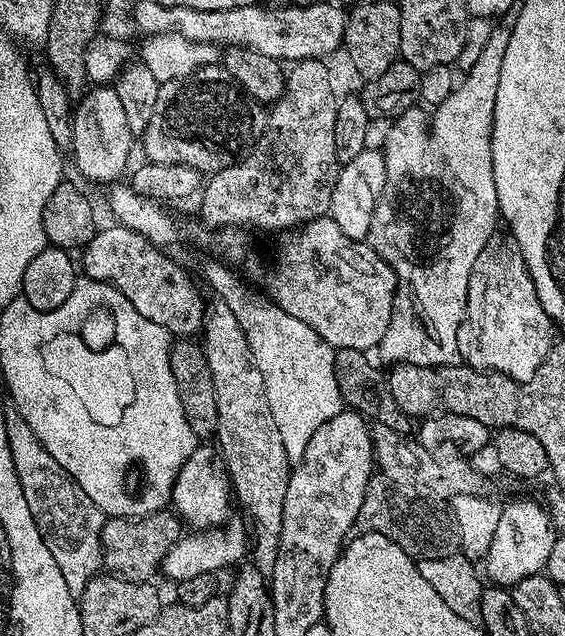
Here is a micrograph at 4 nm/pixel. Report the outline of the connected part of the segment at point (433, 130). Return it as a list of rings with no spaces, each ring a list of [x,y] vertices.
[[[493,25],[490,32],[490,40],[486,40],[486,48],[482,48],[482,56],[478,56],[477,62],[474,63],[474,68],[467,70],[465,78],[468,79],[465,82],[463,79],[456,89],[453,90],[452,94],[446,96],[446,100],[442,100],[442,104],[438,104],[435,108],[413,108],[400,115],[399,118],[389,125],[392,127],[388,130],[388,139],[385,140],[384,146],[382,145],[382,153],[386,160],[388,185],[385,186],[382,196],[374,208],[374,220],[370,220],[370,232],[366,239],[368,245],[372,247],[372,251],[382,260],[386,260],[386,264],[390,264],[390,268],[397,280],[396,299],[394,300],[394,312],[390,316],[390,328],[386,328],[386,336],[382,336],[378,347],[378,353],[388,361],[388,364],[409,362],[415,366],[455,366],[461,361],[456,337],[466,312],[470,272],[474,268],[474,260],[478,260],[478,252],[482,252],[482,248],[486,248],[486,240],[490,240],[492,235],[497,233],[498,219],[500,218],[498,192],[494,188],[492,125],[494,124],[494,100],[498,100],[498,76],[502,76],[502,59],[506,57],[506,44],[510,44],[511,31],[511,25]]]

